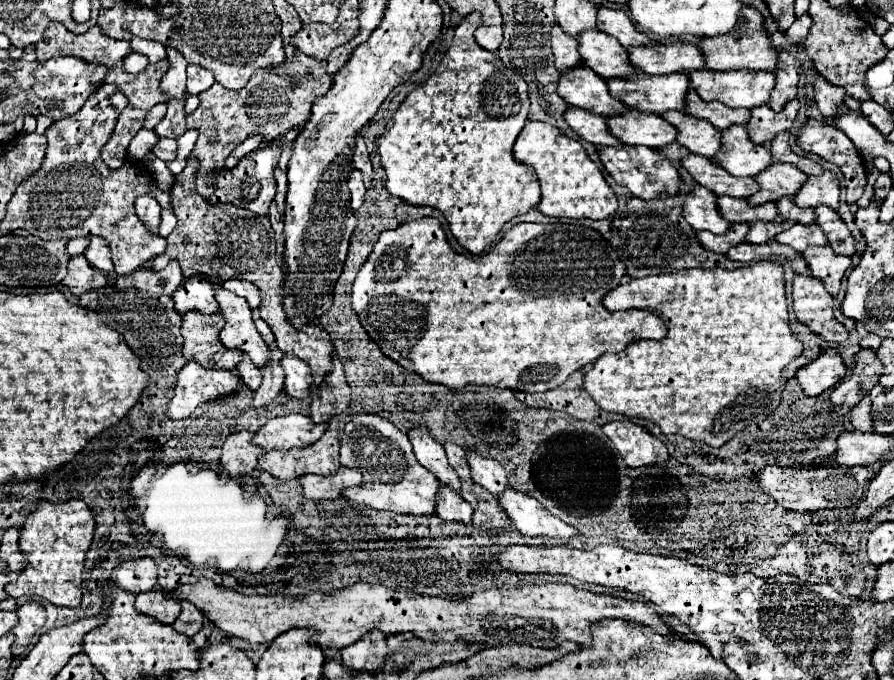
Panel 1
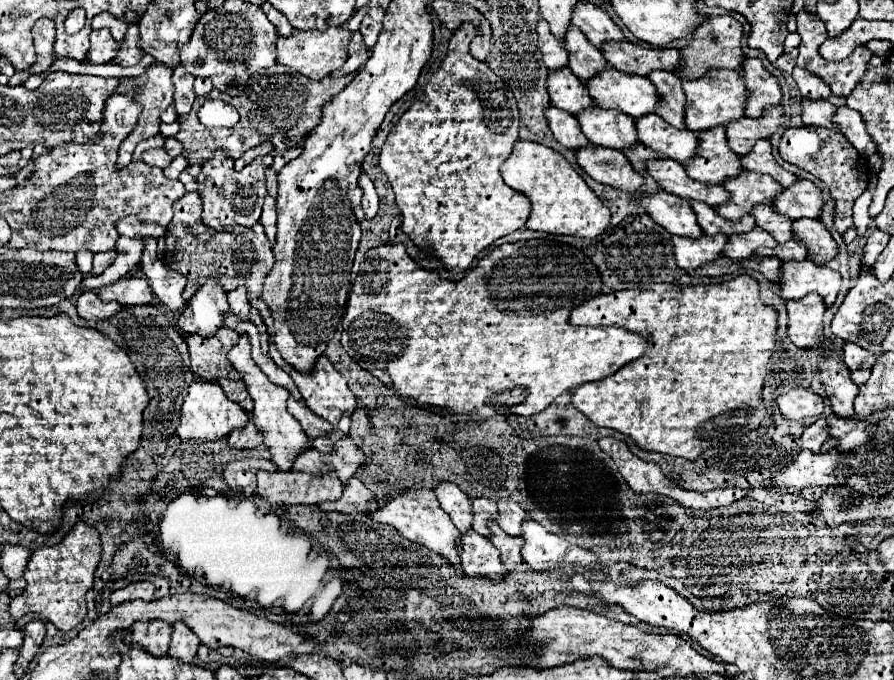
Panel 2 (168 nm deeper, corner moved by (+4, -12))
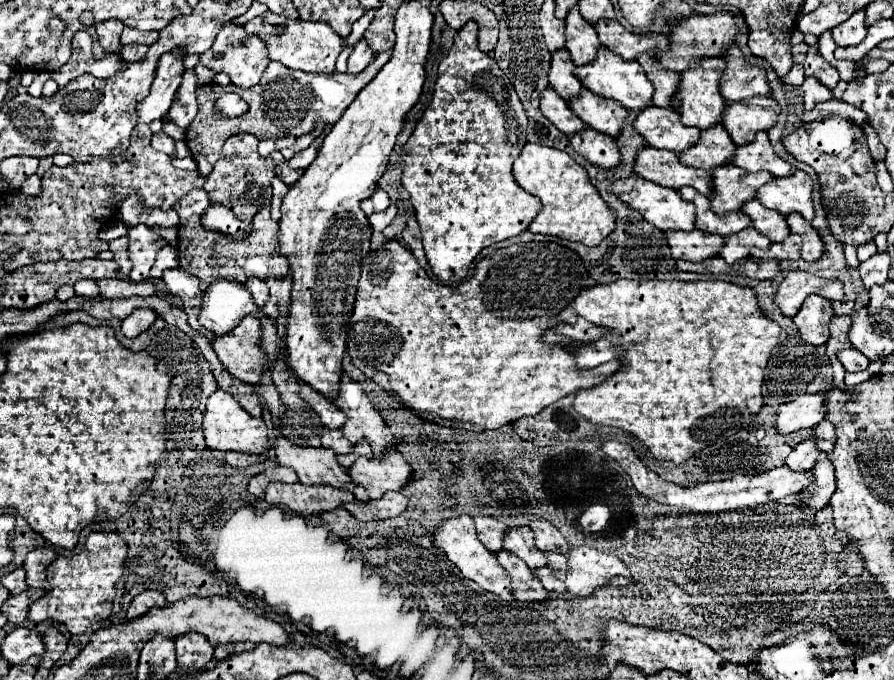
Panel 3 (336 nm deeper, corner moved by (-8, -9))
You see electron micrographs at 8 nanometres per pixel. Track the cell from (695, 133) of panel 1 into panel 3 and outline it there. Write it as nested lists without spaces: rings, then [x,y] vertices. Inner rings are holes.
[[[658,106],[642,110],[634,120],[634,128],[644,136],[648,146],[672,150],[676,154],[692,148],[700,138],[700,130],[684,126],[676,110]]]

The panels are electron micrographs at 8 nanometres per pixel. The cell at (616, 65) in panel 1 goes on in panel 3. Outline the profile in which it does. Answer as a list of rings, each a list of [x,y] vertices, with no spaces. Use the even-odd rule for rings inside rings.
[[[572,8],[566,18],[566,48],[572,54],[572,62],[576,62],[576,66],[594,62],[600,50],[600,40],[596,38],[594,26],[580,18],[578,8]]]

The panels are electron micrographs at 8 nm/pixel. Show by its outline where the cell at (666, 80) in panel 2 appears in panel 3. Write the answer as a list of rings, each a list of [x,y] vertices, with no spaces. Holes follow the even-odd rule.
[[[640,54],[640,58],[636,58],[640,62],[640,66],[644,68],[648,80],[654,84],[654,106],[672,106],[674,94],[680,86],[680,74],[670,72],[668,68],[664,68],[660,64],[658,58],[650,56],[650,54]]]

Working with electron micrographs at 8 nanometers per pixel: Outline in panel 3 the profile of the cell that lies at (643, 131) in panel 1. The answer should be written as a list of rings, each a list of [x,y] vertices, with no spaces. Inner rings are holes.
[[[584,90],[578,98],[570,100],[574,114],[590,128],[616,138],[622,132],[622,126],[628,118],[628,110],[620,106],[620,102],[608,100],[604,96],[596,96]]]

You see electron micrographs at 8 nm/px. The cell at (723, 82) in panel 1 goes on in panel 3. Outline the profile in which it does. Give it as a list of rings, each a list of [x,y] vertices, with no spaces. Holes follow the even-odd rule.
[[[708,57],[702,59],[696,68],[690,68],[690,70],[680,74],[682,80],[680,80],[676,100],[674,100],[674,108],[678,110],[684,126],[694,126],[694,128],[706,130],[706,128],[712,128],[712,126],[720,124],[726,102],[724,102],[724,98],[720,94],[718,84],[720,84],[720,76],[722,76],[725,63],[722,57]]]

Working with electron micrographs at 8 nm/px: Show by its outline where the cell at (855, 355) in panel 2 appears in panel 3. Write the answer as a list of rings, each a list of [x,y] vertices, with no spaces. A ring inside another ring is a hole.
[[[856,348],[840,350],[838,352],[838,360],[846,368],[846,372],[860,372],[860,370],[866,370],[868,364],[870,364],[870,360],[866,356],[862,356]]]

